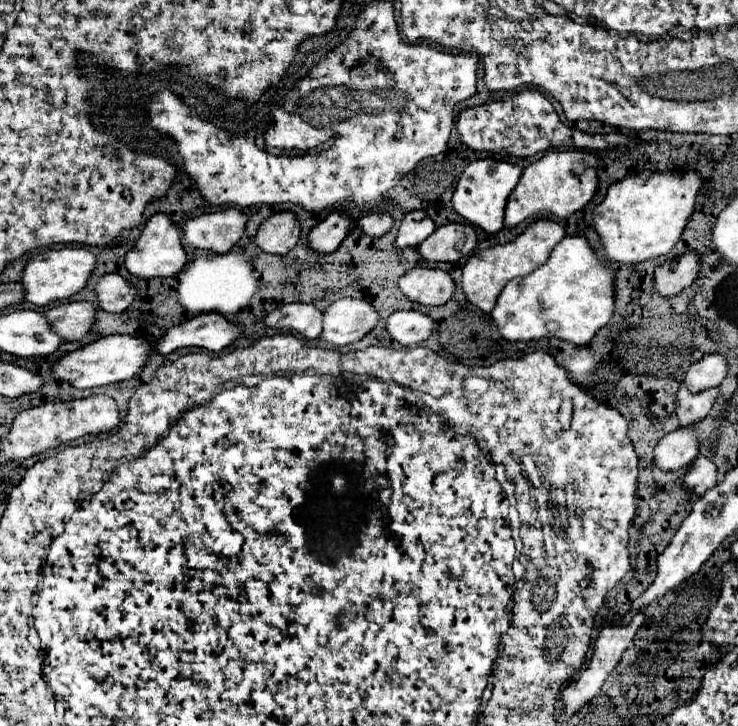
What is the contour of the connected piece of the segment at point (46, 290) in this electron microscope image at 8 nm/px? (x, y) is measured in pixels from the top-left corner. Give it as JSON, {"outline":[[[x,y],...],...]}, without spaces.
{"outline":[[[60,248],[38,254],[24,268],[22,284],[26,288],[26,300],[36,306],[48,306],[50,302],[66,300],[78,294],[86,286],[94,268],[96,268],[96,256],[84,248]]]}

